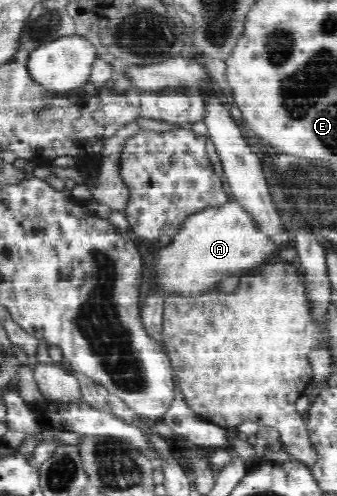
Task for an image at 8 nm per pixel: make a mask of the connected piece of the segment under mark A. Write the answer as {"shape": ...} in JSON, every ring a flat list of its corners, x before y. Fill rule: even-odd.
{"shape":[[227,201,225,204,215,208,203,209,190,217,177,230,177,233,168,239,169,246,159,251,157,260,157,286,161,288,160,294,181,294,181,296,199,296,205,292,215,291,216,284,226,276,239,274,239,270,257,268,264,264,269,254,277,247,269,235,263,233,253,217,237,201]]}

